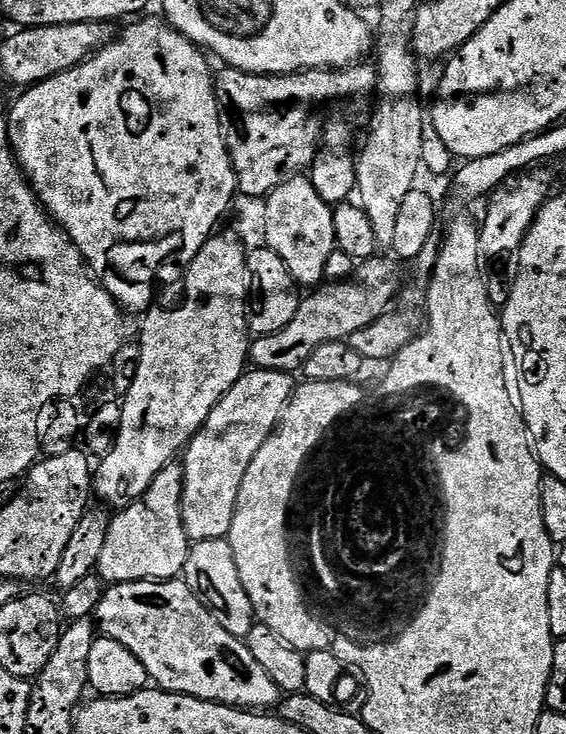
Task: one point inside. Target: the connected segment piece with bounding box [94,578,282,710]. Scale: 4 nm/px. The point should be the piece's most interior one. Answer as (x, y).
(161, 622)

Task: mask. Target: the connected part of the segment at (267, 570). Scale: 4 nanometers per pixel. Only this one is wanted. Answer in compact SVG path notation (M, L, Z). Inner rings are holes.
M342 382L301 383L293 392L276 428L262 442L262 450L254 454L254 462L246 469L246 478L238 490L238 502L234 510L234 522L226 537L230 550L234 550L234 562L238 565L238 578L246 586L246 594L256 611L256 619L270 626L282 642L294 646L305 654L327 652L332 647L333 630L308 605L301 606L295 584L284 555L284 507L288 501L292 479L300 466L304 451L316 442L324 428L335 420L340 412L351 407L366 392L359 383Z

